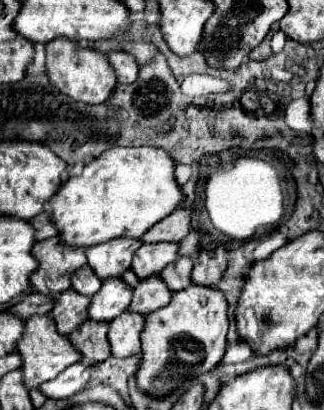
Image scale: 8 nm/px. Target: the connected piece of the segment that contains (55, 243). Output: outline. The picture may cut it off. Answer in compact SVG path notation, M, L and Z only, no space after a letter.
M50 237L36 243L32 253L40 265L32 273L30 283L36 291L42 291L54 299L70 287L72 273L86 263L86 249L64 245L60 237Z

